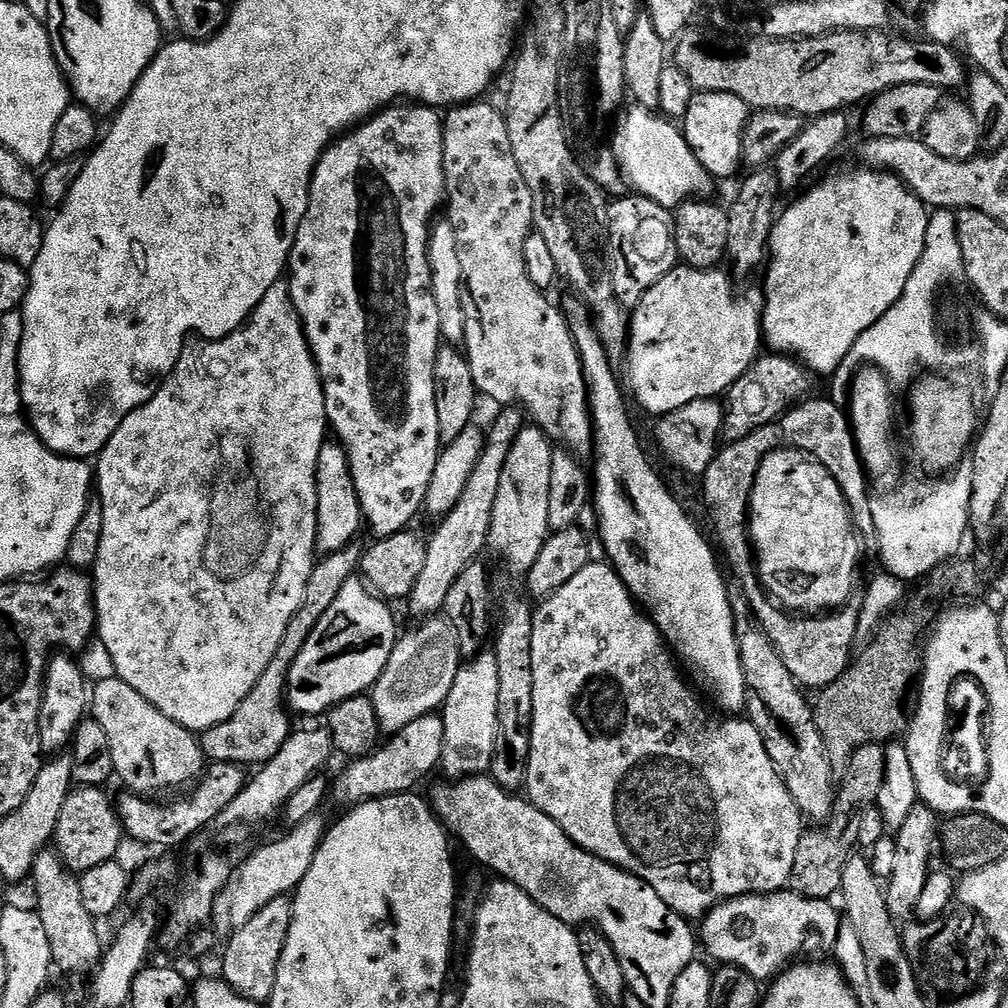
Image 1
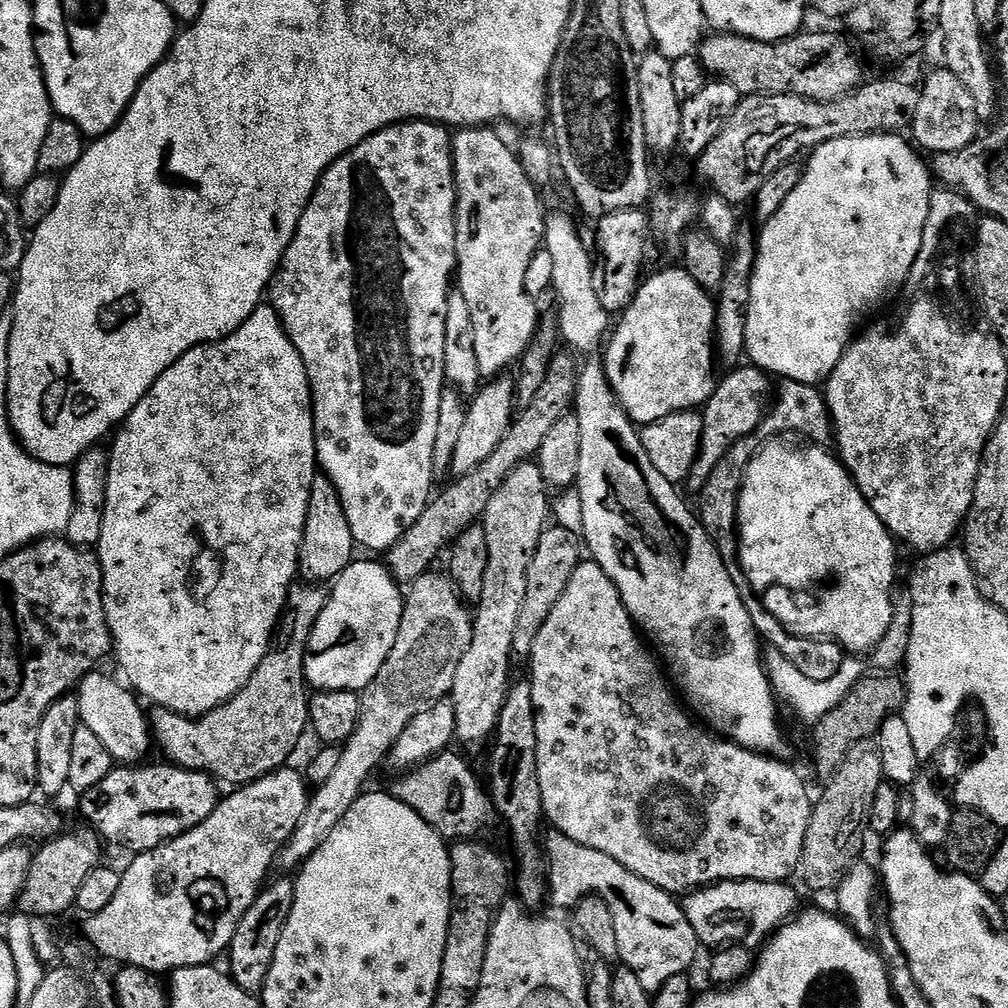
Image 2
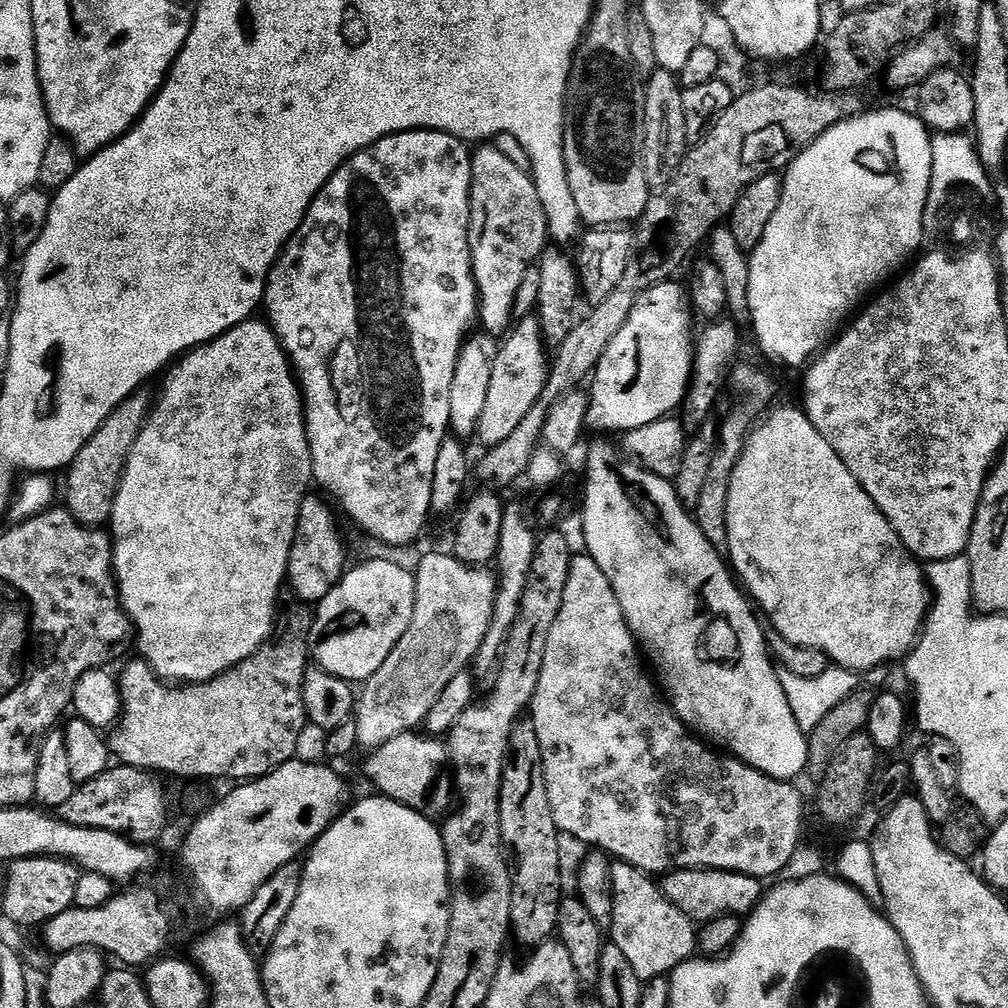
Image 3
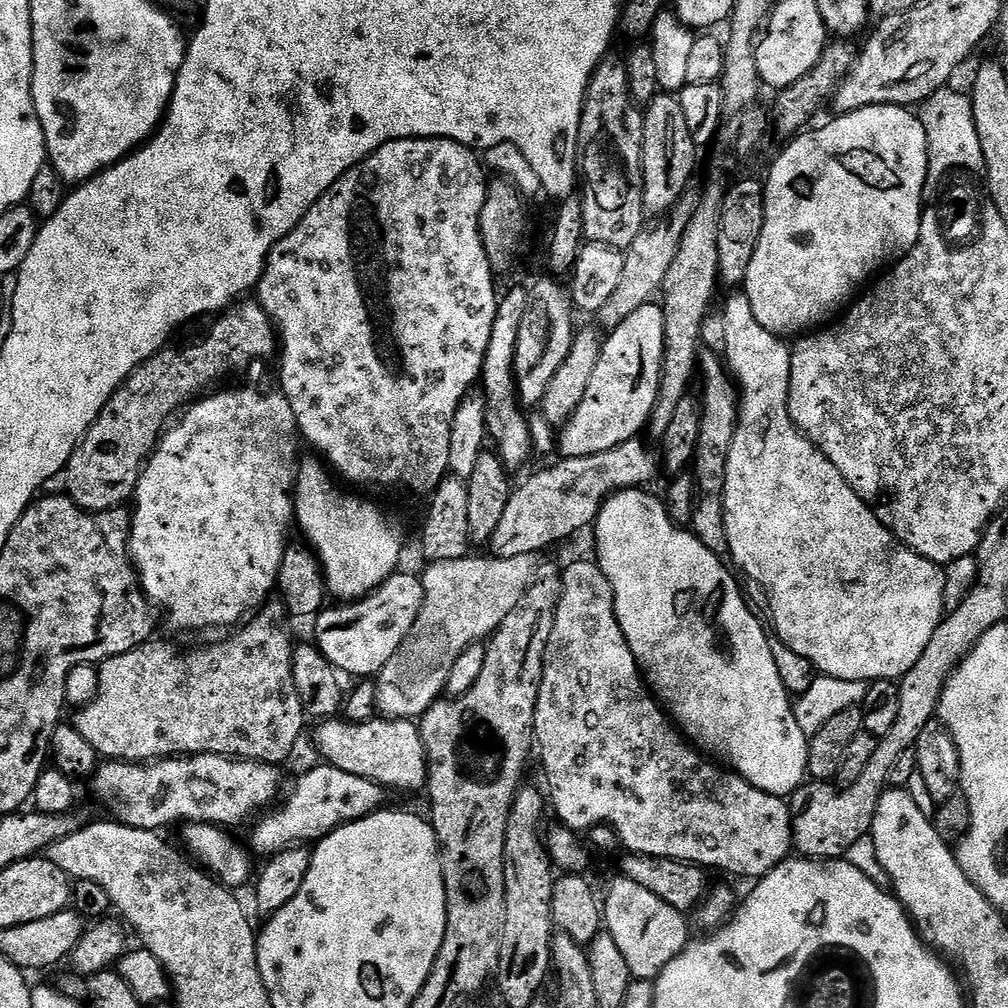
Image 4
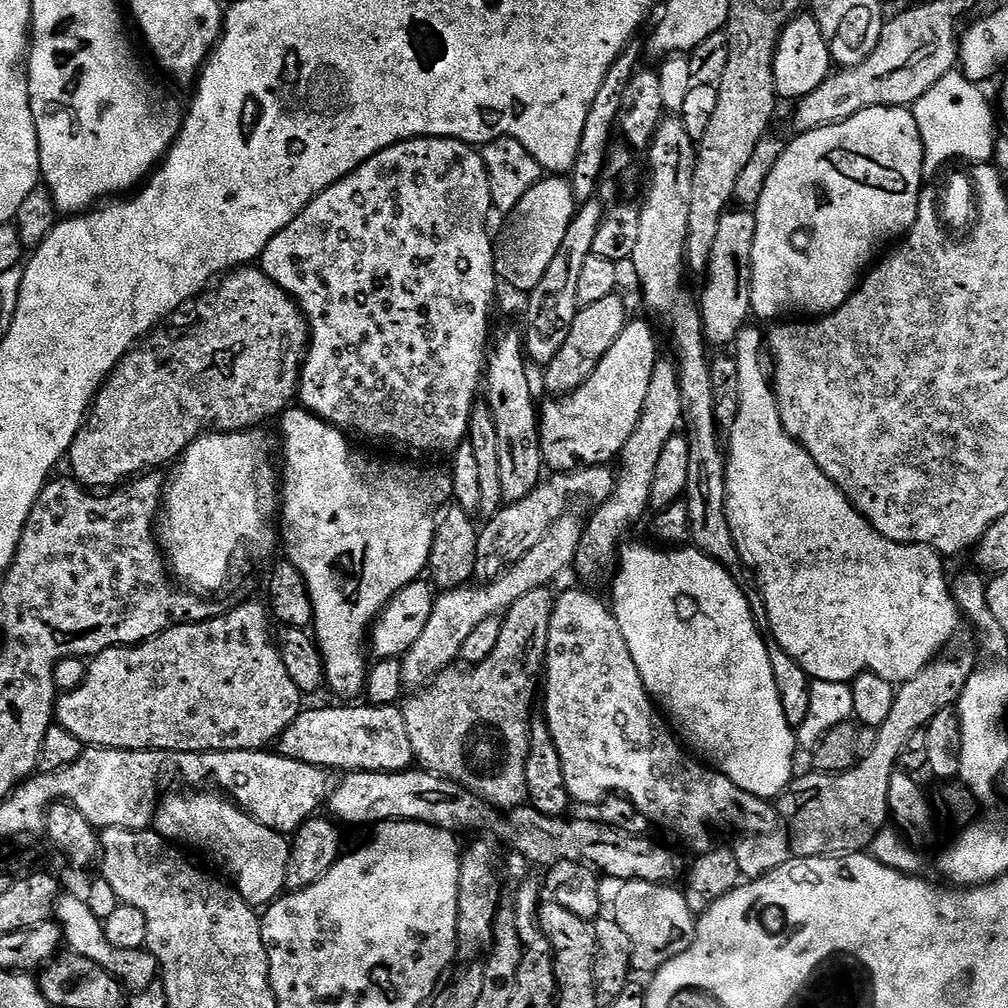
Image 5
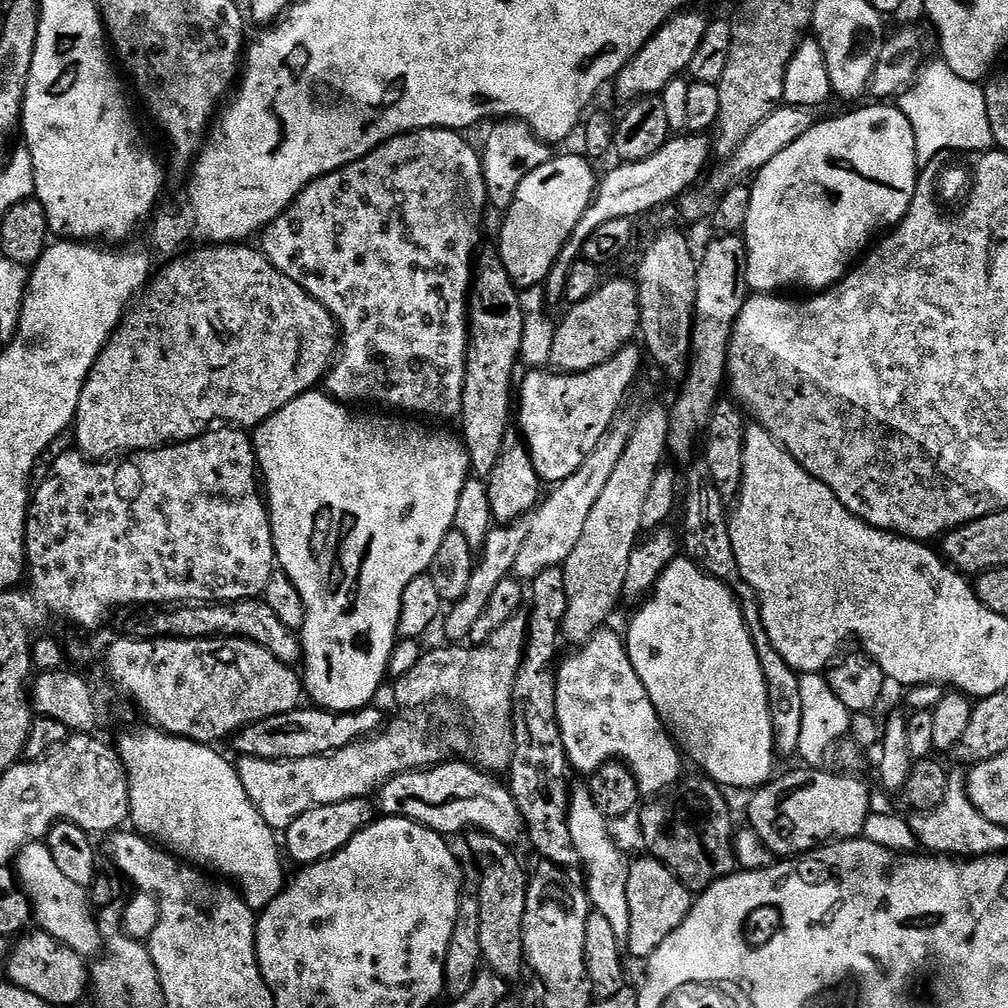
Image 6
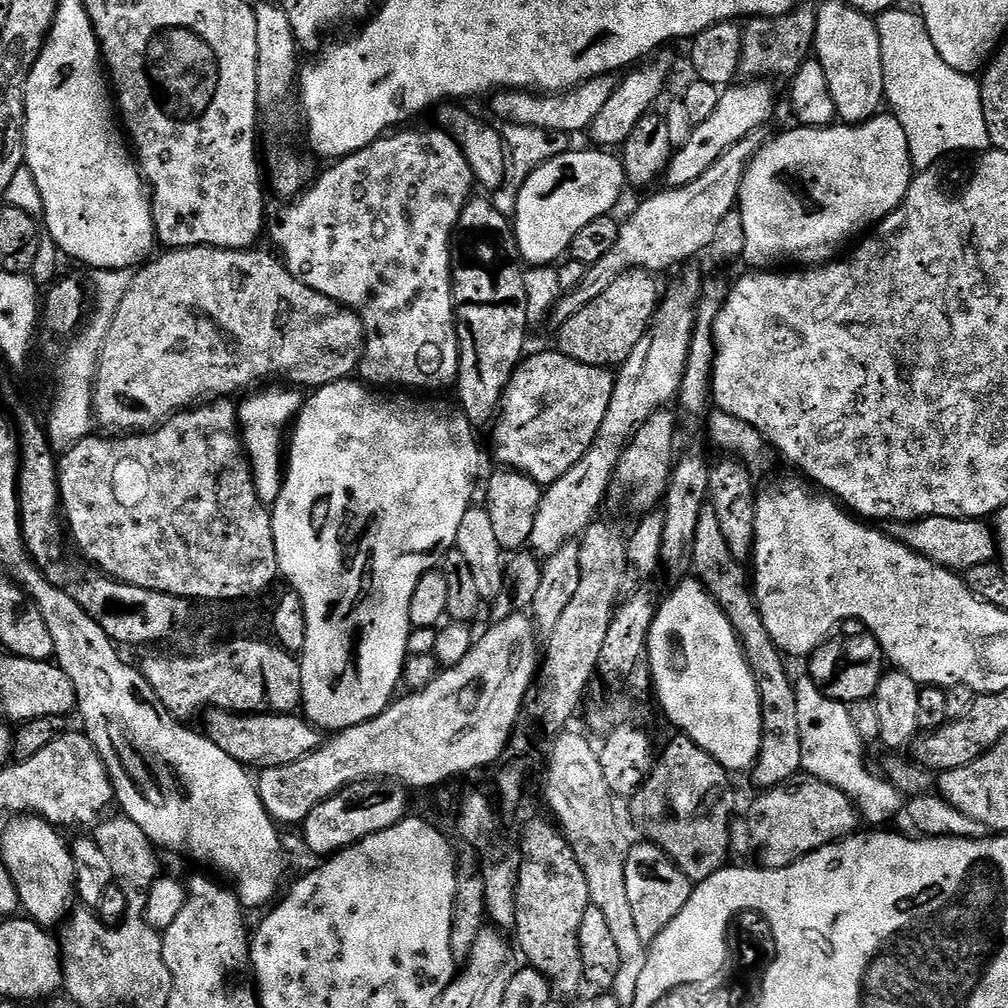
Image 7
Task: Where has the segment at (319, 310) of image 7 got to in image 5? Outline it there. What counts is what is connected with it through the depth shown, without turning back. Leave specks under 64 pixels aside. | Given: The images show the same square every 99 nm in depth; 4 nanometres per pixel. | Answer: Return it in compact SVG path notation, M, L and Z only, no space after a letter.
M241 266L227 273L219 283L201 292L195 300L191 301L190 307L181 311L175 320L176 325L173 328L161 327L133 346L120 359L118 366L109 374L108 379L104 381L104 385L97 392L95 400L92 401L84 426L78 430L72 443L72 449L66 457L66 464L72 467L71 475L85 488L89 490L115 489L117 485L129 478L135 478L149 470L160 470L163 464L169 463L168 465L171 465L179 460L188 446L209 430L242 432L246 428L255 428L263 425L265 423L263 420L268 420L271 416L273 418L279 417L297 399L300 387L300 367L304 365L304 354L308 351L310 339L308 320L301 312L300 305L288 293L279 288L265 272L261 272L259 267Z

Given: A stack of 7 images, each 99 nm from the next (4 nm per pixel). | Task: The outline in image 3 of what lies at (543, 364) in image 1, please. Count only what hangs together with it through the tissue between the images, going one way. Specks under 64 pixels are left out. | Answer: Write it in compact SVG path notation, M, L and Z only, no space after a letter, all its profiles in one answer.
M480 146L472 152L472 189L470 190L470 230L468 249L472 255L472 276L480 293L479 323L488 332L504 334L513 327L518 286L526 270L539 261L549 243L546 210L542 210L542 198L538 198L536 181L527 171L510 162L493 146Z

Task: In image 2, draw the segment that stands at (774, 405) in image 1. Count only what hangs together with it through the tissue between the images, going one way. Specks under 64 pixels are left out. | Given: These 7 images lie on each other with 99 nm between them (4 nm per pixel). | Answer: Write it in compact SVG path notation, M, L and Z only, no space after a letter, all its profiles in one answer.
M741 366L731 369L727 375L728 377L721 384L719 381L713 387L712 396L702 405L704 425L702 426L700 453L686 481L686 488L689 488L692 494L698 494L702 491L710 478L710 474L714 474L718 462L722 462L722 458L726 458L728 451L739 440L745 440L747 436L759 433L760 423L766 420L764 407L767 404L769 407L768 391L771 388L773 391L774 388L769 373L755 366Z

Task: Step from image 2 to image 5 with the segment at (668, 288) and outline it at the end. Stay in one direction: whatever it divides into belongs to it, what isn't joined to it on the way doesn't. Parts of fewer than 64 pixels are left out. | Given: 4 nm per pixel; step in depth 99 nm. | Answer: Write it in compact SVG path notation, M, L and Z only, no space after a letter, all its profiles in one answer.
M633 319L624 332L606 350L602 362L578 386L578 390L557 395L543 401L539 409L540 449L544 463L553 473L574 472L585 466L604 466L615 461L626 446L638 418L642 414L642 402L646 402L646 389L650 386L650 374L658 359L656 336L644 320Z

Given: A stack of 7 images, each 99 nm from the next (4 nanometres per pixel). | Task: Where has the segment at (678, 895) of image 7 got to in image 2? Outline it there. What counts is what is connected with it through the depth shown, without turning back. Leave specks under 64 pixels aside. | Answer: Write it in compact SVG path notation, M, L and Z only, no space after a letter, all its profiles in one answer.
M552 830L549 833L546 836L546 868L551 903L572 910L582 898L601 896L614 918L614 930L620 943L619 963L638 974L648 993L655 994L663 984L670 982L670 978L685 975L696 960L698 941L694 926L686 922L677 897L626 870L626 866L614 862L610 854L590 850L590 846L582 846L561 832Z

